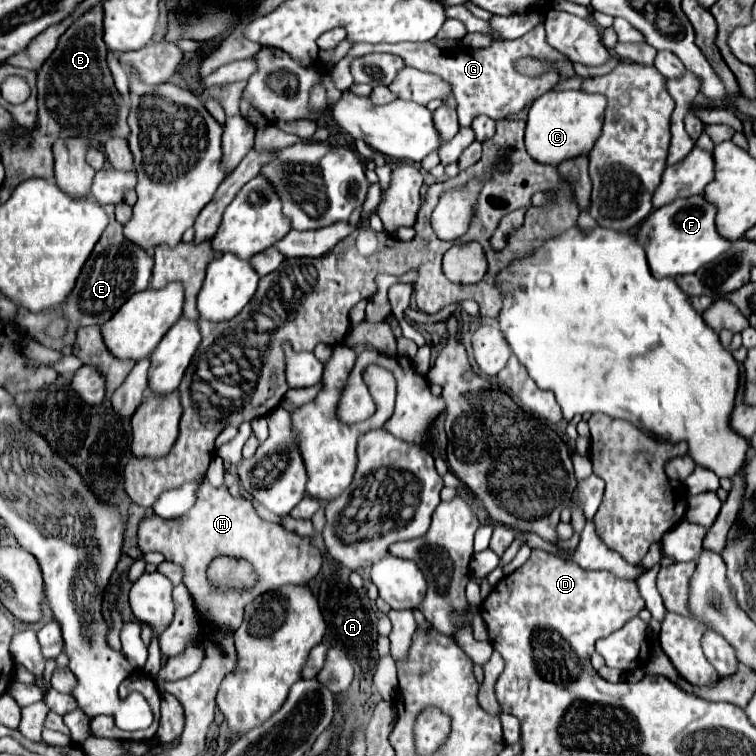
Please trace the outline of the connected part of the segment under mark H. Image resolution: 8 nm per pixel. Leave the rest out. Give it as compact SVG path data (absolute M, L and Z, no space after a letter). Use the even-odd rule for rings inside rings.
M204 481L196 491L196 503L180 517L162 519L158 515L144 517L138 523L138 549L142 553L158 551L168 561L184 569L184 585L188 587L198 609L202 625L236 631L242 621L244 605L256 595L278 589L280 585L306 585L322 567L322 553L310 543L308 537L294 535L276 523L260 519L250 501L230 495L226 487L212 487ZM216 557L244 559L252 565L258 581L252 589L220 591L208 583L208 565Z

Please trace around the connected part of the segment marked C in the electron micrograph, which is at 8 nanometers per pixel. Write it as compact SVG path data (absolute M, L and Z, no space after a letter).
M548 91L528 109L526 151L542 165L560 165L568 159L588 155L602 133L606 99L584 91Z

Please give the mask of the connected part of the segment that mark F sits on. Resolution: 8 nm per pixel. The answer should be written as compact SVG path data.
M702 195L676 199L674 203L654 209L636 229L636 243L644 247L650 271L656 279L676 277L698 271L702 265L714 261L722 251L730 249L730 241L722 239L714 225L716 211Z

